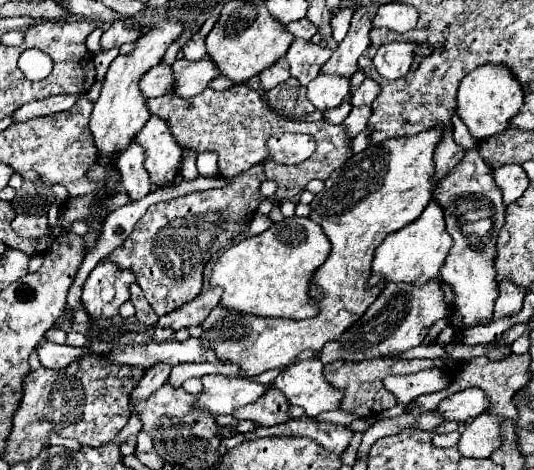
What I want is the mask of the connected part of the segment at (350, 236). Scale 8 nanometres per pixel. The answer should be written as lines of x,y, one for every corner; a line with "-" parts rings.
435,127
411,137
395,137
381,145
371,145
331,173
325,181
327,187
315,195
311,201
311,219
333,245
327,263
319,267
311,283
311,297
319,299
321,307
317,317
283,322
281,317
245,315
217,305
201,323
201,345
215,351
217,359
237,365
239,377
255,377
263,371
289,365
305,349
319,351
325,343
339,341
385,289
383,281
375,289
367,289
375,249
387,235
413,223
433,199
433,153
441,139
443,129

